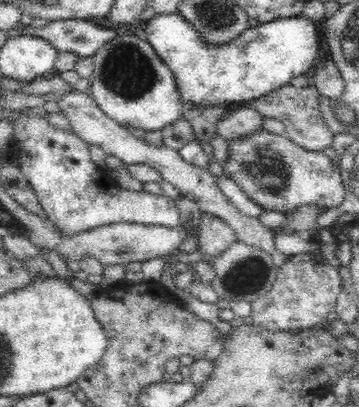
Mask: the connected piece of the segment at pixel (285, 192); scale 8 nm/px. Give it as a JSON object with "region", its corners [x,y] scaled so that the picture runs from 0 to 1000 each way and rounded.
{"region":[[[741,319],[635,351],[641,383],[618,405],[624,432],[657,445],[735,516],[797,521],[833,504],[877,501],[900,518],[953,501],[947,413],[897,371],[861,371],[805,346],[794,329],[760,332]]]}

